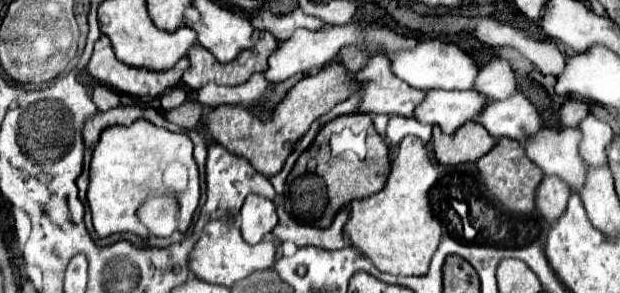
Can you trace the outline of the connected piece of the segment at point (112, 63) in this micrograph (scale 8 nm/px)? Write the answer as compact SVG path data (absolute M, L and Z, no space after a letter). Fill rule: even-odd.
M100 36L100 40L96 42L94 46L94 52L92 52L92 58L88 62L88 72L90 76L94 76L98 82L118 90L118 92L126 92L126 94L132 94L132 96L160 96L172 88L176 88L180 82L182 82L182 74L188 70L188 58L180 58L170 70L162 70L162 72L152 72L152 70L138 70L138 68L130 68L126 64L122 64L116 56L114 56L114 50L110 46L110 40L108 36Z

